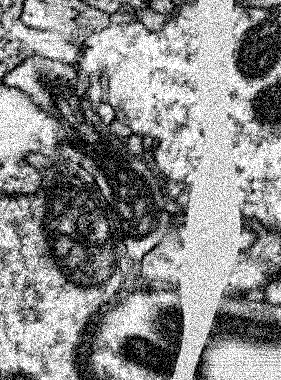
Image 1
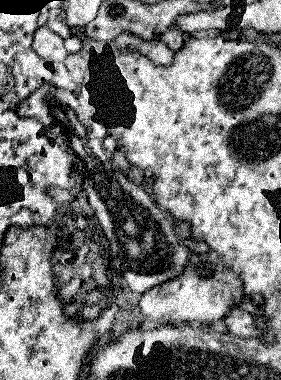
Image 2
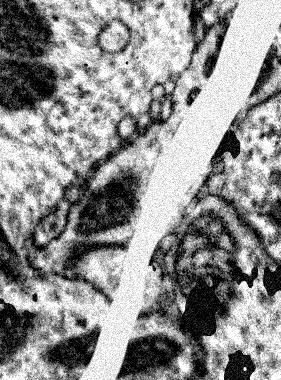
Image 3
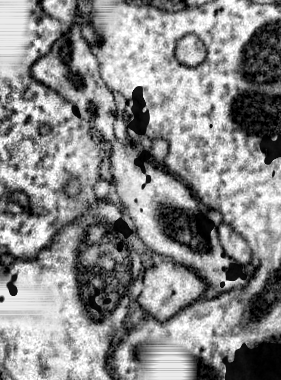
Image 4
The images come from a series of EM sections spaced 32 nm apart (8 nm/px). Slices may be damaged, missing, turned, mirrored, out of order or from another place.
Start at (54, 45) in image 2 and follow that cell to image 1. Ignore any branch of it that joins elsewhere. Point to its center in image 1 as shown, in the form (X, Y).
(38, 15)

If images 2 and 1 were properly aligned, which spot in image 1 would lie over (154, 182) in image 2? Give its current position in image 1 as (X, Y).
(153, 149)

